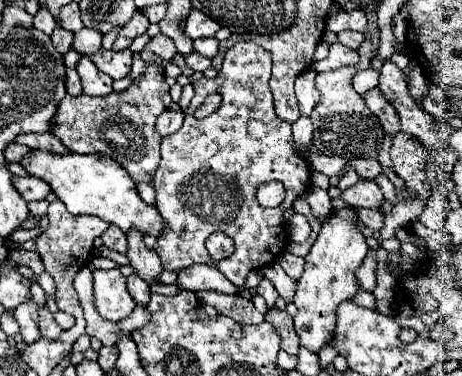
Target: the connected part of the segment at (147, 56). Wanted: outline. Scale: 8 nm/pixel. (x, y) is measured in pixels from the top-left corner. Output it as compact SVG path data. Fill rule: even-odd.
M159 33L159 35L155 35L155 37L145 45L145 49L141 51L141 59L143 59L145 63L153 63L153 65L157 65L157 63L155 63L155 57L159 57L159 59L161 59L159 65L165 69L167 63L173 61L175 53L177 53L175 43L173 43L171 39L167 39L165 35Z

